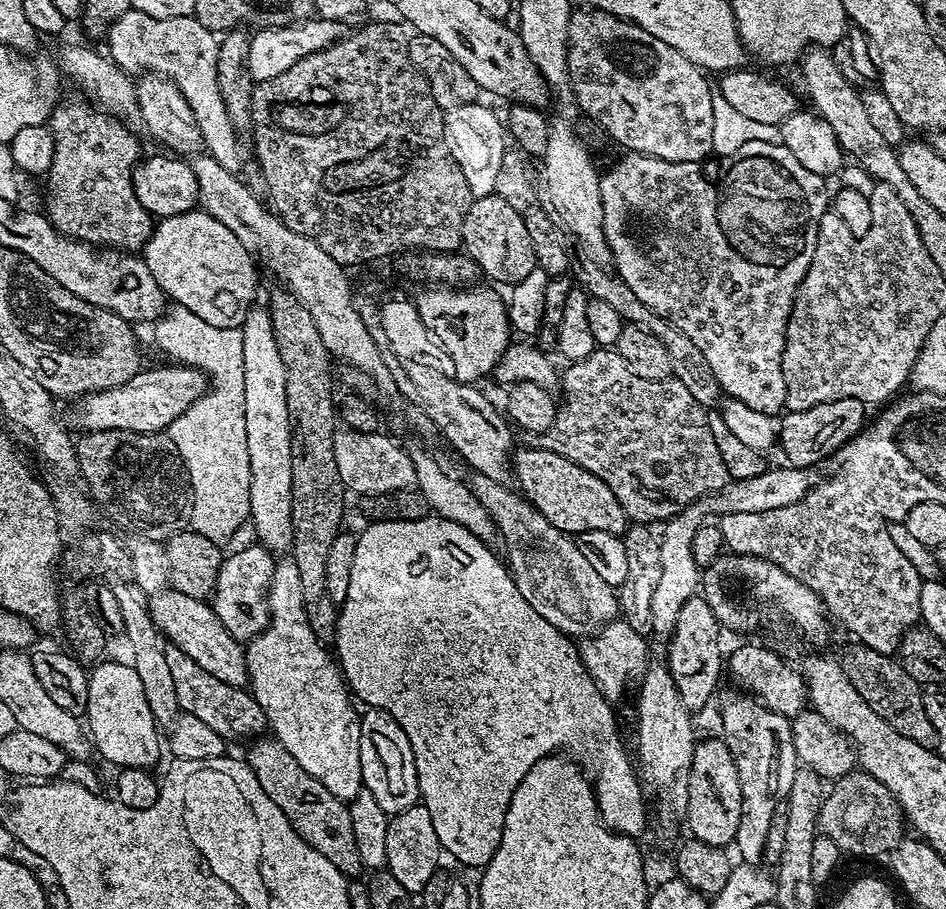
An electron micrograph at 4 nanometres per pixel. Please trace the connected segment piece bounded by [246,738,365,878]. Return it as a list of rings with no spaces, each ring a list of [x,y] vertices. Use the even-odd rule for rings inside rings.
[[[256,738],[251,741],[252,744],[246,753],[246,759],[249,766],[254,770],[258,778],[258,786],[266,790],[270,802],[286,814],[290,826],[294,826],[296,831],[308,845],[326,862],[334,862],[334,866],[345,878],[356,878],[359,872],[365,871],[362,858],[358,858],[358,846],[354,843],[354,826],[350,826],[350,814],[348,813],[348,804],[345,801],[334,798],[314,774],[306,774],[302,766],[298,766],[298,758],[286,750],[279,740],[275,738]]]

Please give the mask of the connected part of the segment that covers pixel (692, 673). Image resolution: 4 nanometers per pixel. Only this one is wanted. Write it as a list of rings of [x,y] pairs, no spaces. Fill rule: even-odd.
[[[703,595],[692,596],[678,610],[674,630],[667,641],[669,644],[666,663],[674,678],[674,686],[678,686],[682,706],[686,706],[693,714],[699,713],[699,708],[704,708],[711,702],[720,680],[720,672],[722,676],[726,656],[723,651],[720,653],[720,635],[722,635],[720,623],[716,621],[714,610],[710,610]]]

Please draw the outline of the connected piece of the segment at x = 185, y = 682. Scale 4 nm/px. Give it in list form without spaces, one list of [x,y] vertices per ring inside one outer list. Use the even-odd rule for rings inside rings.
[[[171,646],[166,650],[166,662],[174,677],[174,694],[178,694],[181,713],[194,715],[199,721],[206,722],[214,733],[228,742],[232,742],[235,736],[259,737],[263,733],[260,731],[268,728],[268,719],[262,706],[258,706],[247,687],[235,688],[214,678],[214,674],[206,674],[206,670],[202,670],[202,666],[198,666],[190,654],[182,654],[182,650]]]

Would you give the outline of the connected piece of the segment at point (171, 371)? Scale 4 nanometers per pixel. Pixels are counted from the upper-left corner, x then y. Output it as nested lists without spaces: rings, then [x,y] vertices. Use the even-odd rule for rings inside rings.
[[[172,362],[169,368],[148,368],[138,371],[130,382],[121,388],[107,388],[101,392],[89,392],[79,401],[76,420],[81,429],[130,430],[131,432],[164,432],[178,414],[182,414],[194,402],[209,391],[210,380],[198,368],[190,368],[180,362]]]

